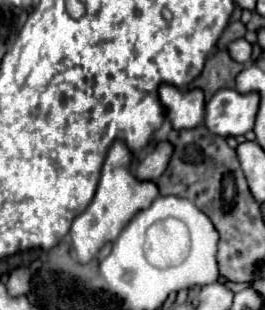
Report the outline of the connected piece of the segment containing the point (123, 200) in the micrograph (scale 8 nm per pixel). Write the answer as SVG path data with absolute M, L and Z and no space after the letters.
M115 140L107 152L101 180L91 204L73 220L71 224L71 244L75 256L81 264L87 264L95 258L95 254L107 244L113 242L119 232L129 224L129 220L143 208L147 208L159 196L159 188L151 180L139 180L133 174L133 152L121 140Z

